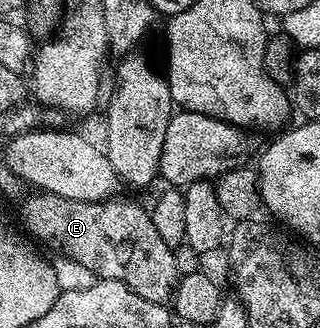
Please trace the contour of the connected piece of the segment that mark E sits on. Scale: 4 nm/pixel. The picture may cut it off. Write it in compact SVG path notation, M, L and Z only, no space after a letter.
M42 191L32 195L36 196L26 197L20 208L19 223L22 228L24 223L23 231L37 245L45 244L60 252L56 254L63 259L86 266L86 270L101 280L122 282L134 290L134 294L155 304L164 304L171 297L178 279L174 249L162 242L151 211L145 205L143 208L132 200L121 198L78 202Z

